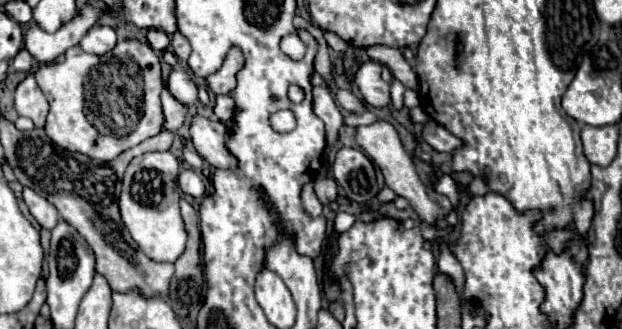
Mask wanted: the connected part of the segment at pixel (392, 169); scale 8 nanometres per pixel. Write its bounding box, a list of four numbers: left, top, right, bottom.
[356,120,452,224]

